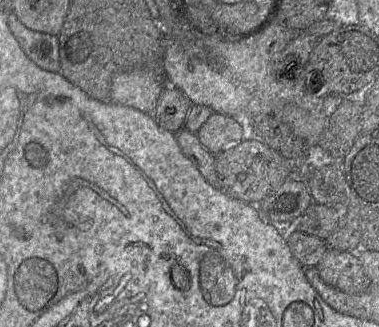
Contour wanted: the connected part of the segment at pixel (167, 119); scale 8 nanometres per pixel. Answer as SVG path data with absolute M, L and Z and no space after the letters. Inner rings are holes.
M167 82L152 116L161 128L177 133L183 128L191 105L192 103L182 91Z

